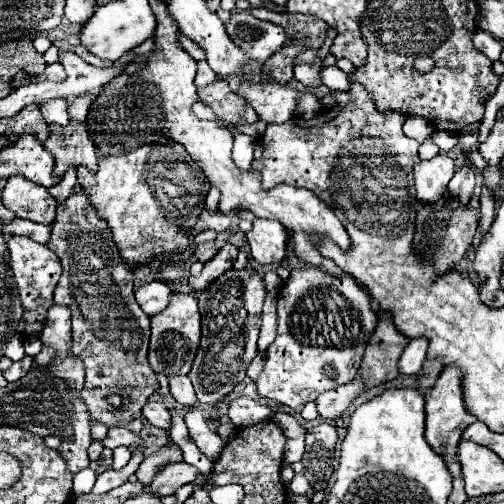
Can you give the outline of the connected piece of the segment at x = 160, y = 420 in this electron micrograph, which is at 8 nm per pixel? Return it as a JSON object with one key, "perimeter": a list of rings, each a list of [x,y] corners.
{"perimeter":[[[148,401],[142,409],[144,417],[154,425],[154,427],[160,427],[160,429],[170,429],[170,411],[166,409],[166,405],[162,401]]]}

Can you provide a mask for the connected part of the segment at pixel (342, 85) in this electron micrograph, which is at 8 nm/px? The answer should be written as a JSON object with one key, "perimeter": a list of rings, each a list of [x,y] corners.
{"perimeter":[[[322,67],[322,81],[330,91],[350,91],[350,77],[338,67]]]}

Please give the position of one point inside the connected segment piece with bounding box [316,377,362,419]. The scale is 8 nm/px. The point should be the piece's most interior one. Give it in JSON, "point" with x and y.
{"point":[332,404]}

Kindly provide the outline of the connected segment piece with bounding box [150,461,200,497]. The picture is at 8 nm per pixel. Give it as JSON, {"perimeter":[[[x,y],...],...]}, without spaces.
{"perimeter":[[[172,463],[172,465],[166,465],[164,469],[158,471],[158,475],[154,477],[152,485],[150,485],[150,491],[164,497],[164,495],[176,495],[176,491],[186,485],[186,483],[192,483],[196,477],[200,475],[200,471],[194,467],[194,465],[188,465],[188,463]]]}

